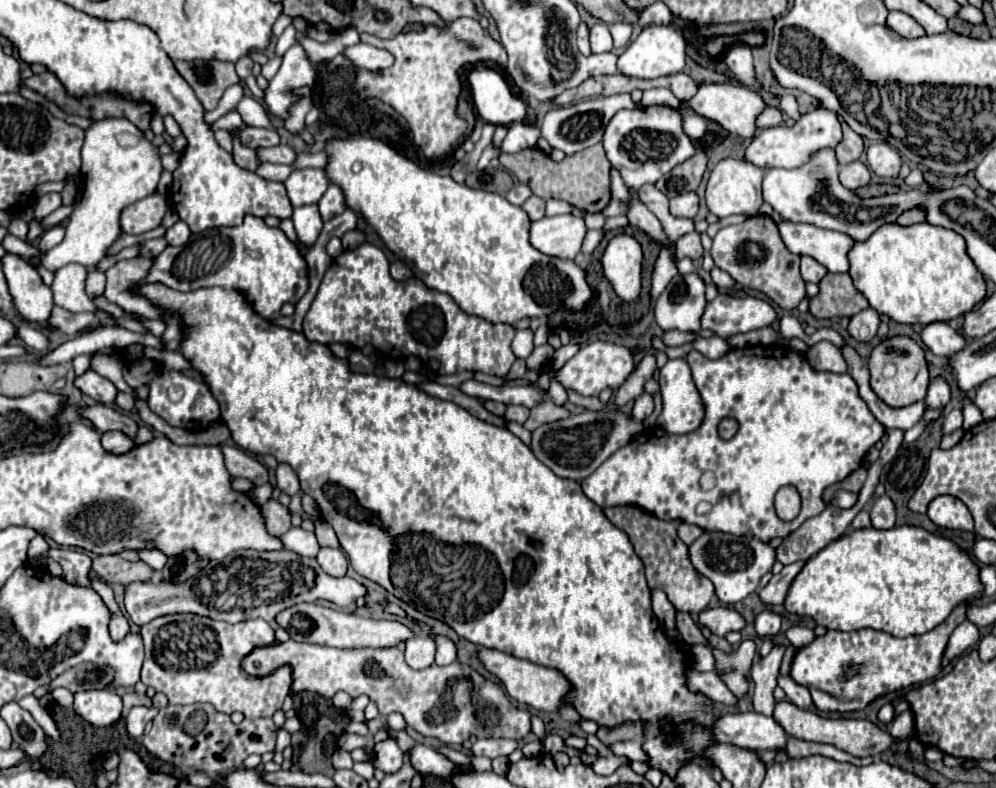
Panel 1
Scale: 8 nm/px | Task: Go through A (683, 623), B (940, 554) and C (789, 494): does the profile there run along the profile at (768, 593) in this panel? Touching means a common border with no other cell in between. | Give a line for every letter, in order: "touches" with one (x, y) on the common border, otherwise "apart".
A: apart
B: touches (792, 581)
C: apart

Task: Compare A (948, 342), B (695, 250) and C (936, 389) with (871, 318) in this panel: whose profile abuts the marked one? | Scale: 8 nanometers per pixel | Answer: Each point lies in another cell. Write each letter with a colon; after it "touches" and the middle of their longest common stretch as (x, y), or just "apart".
A: apart
B: apart
C: apart

